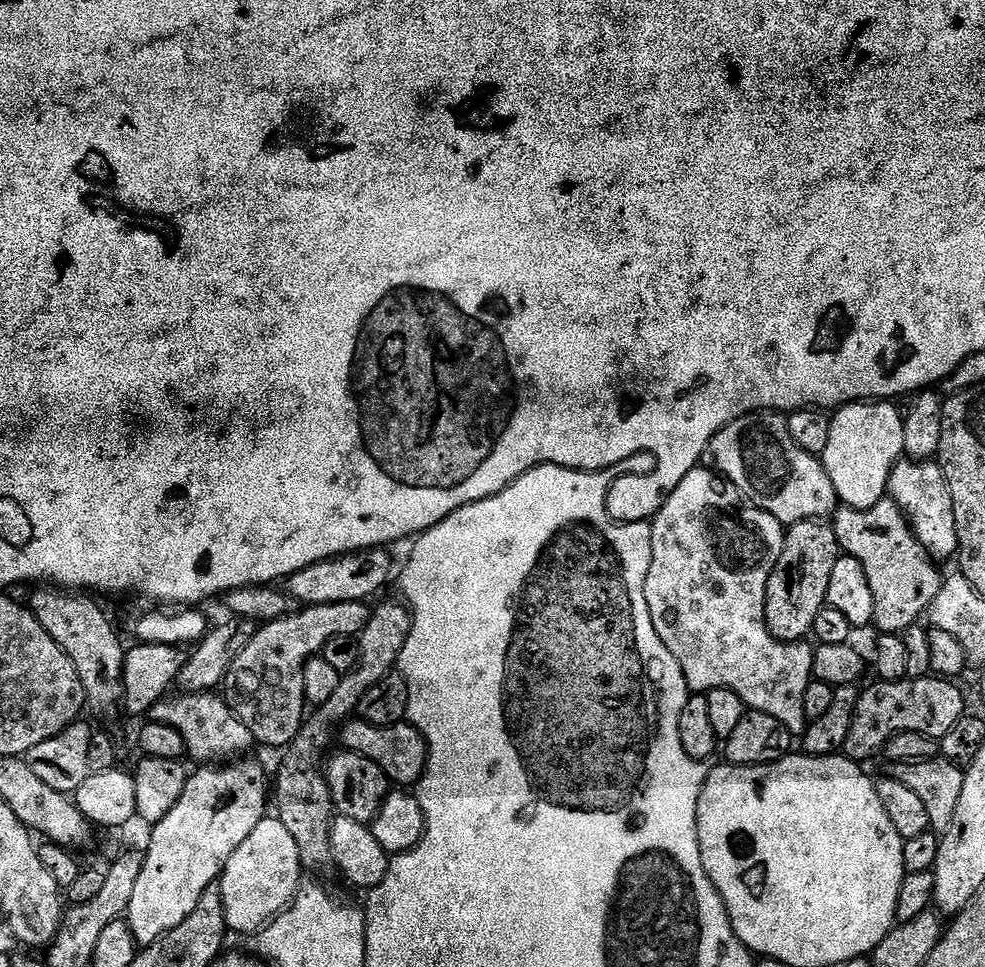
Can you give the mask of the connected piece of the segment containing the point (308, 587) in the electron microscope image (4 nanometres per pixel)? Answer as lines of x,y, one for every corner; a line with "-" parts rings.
369,548
368,551
359,554
323,560
289,576
286,591
293,600
304,606
371,601
371,596
382,591
392,576
392,560
386,553
384,548

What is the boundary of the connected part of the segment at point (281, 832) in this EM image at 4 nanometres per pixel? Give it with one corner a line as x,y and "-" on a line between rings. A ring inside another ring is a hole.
266,818
254,826
250,838
234,850
230,862
218,881
222,906
226,906
226,922
235,932
256,934
272,923
296,898
302,887
302,865
298,845
290,830
282,826
279,818

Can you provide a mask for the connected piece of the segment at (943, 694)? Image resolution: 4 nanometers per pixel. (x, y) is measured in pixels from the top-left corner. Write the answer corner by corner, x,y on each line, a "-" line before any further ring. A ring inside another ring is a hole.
925,678
923,680
886,680
875,682
861,691
856,709
854,722
850,726
850,735
846,738
843,755
850,760
865,762
871,756
879,757
884,747
904,732
913,732
929,736
932,740
940,741
943,736
950,734
954,726
964,715
964,696
951,680
943,678

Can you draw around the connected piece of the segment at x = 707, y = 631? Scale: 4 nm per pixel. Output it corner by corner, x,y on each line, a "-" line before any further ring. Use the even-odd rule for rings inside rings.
708,466
692,468
690,474
686,474
686,478
682,478
682,482
678,482
676,489
668,495
667,500
663,501
659,507
660,513
657,514
656,520
651,521
652,561
650,562
650,570
646,574
646,586
644,587
646,606
650,610
654,630
658,630
658,638
662,638
666,650
670,650
670,654
674,654
678,666
682,666
682,674
686,678
689,689
696,694
707,694
715,688
734,690
734,694
738,694
738,698
742,698
744,705
751,711
770,714
770,718
778,718
778,722
782,722
782,726
791,730
793,737
803,737
804,729
809,723
804,709
804,699
806,698
806,690
814,679
812,674
813,645
808,645
808,642
783,644
781,640
775,640
770,634
770,630
764,621
766,586
770,582
770,574
778,566
778,558
782,558
786,535
785,525
781,524
779,520
775,520
769,512
763,512
761,508
752,507
729,480

